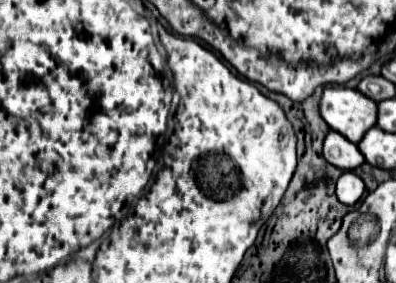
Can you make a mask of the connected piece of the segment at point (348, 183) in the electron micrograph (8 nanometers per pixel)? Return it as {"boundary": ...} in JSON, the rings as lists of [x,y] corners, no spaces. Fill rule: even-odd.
{"boundary":[[[346,171],[340,175],[338,183],[336,183],[336,195],[342,203],[346,205],[354,205],[364,193],[364,181],[352,173],[352,171]]]}

